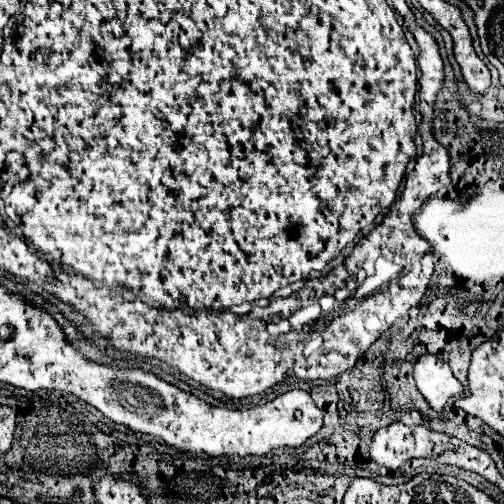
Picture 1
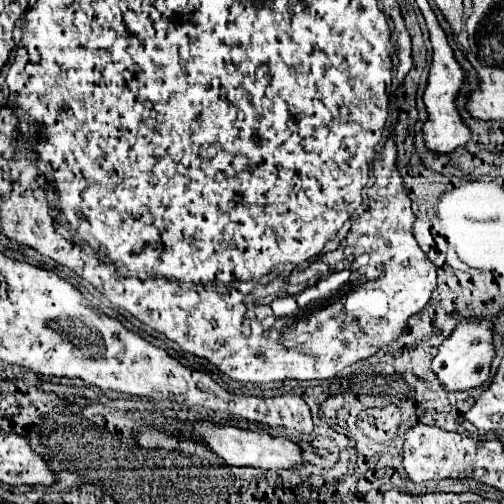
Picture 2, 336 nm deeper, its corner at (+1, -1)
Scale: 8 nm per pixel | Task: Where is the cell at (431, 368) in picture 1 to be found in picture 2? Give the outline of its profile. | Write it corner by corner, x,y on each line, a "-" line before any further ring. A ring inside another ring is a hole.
485,318
483,320
463,320
457,324
453,334
439,346
439,352
433,358
433,372
447,386
449,392
477,388
489,378
493,356
495,356
493,322

